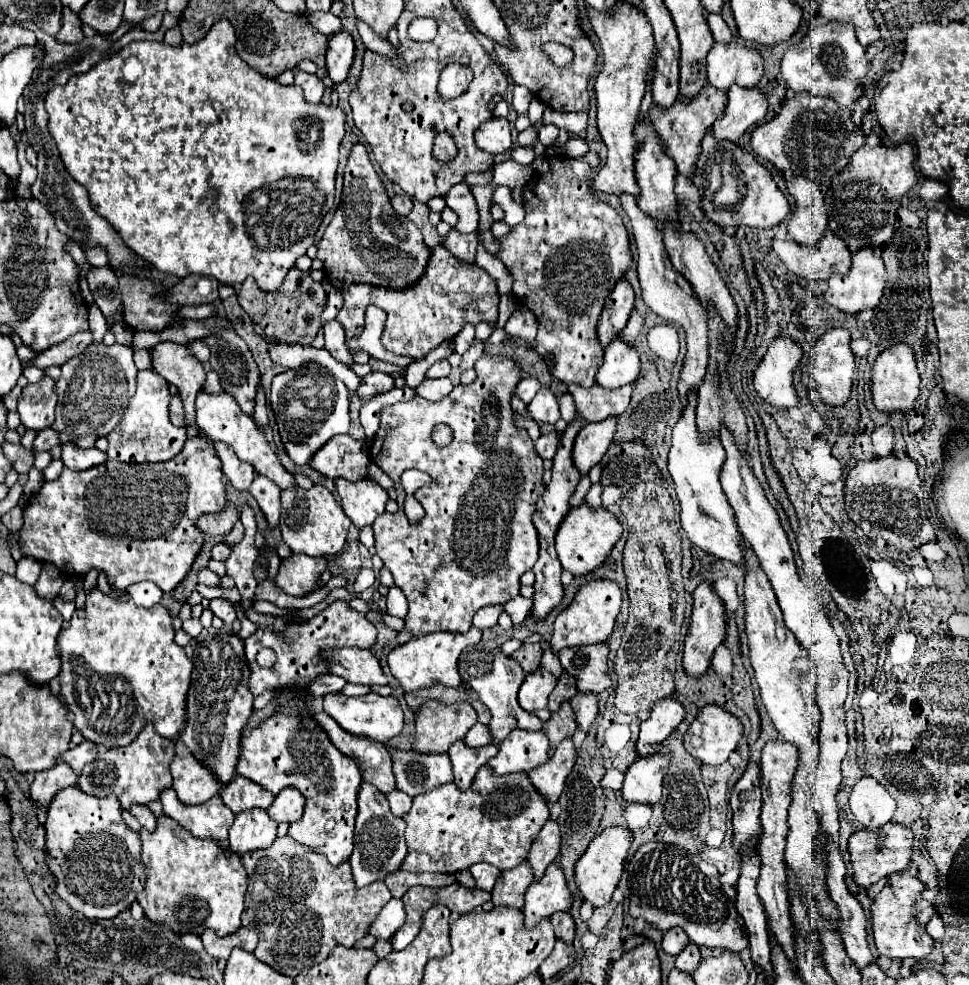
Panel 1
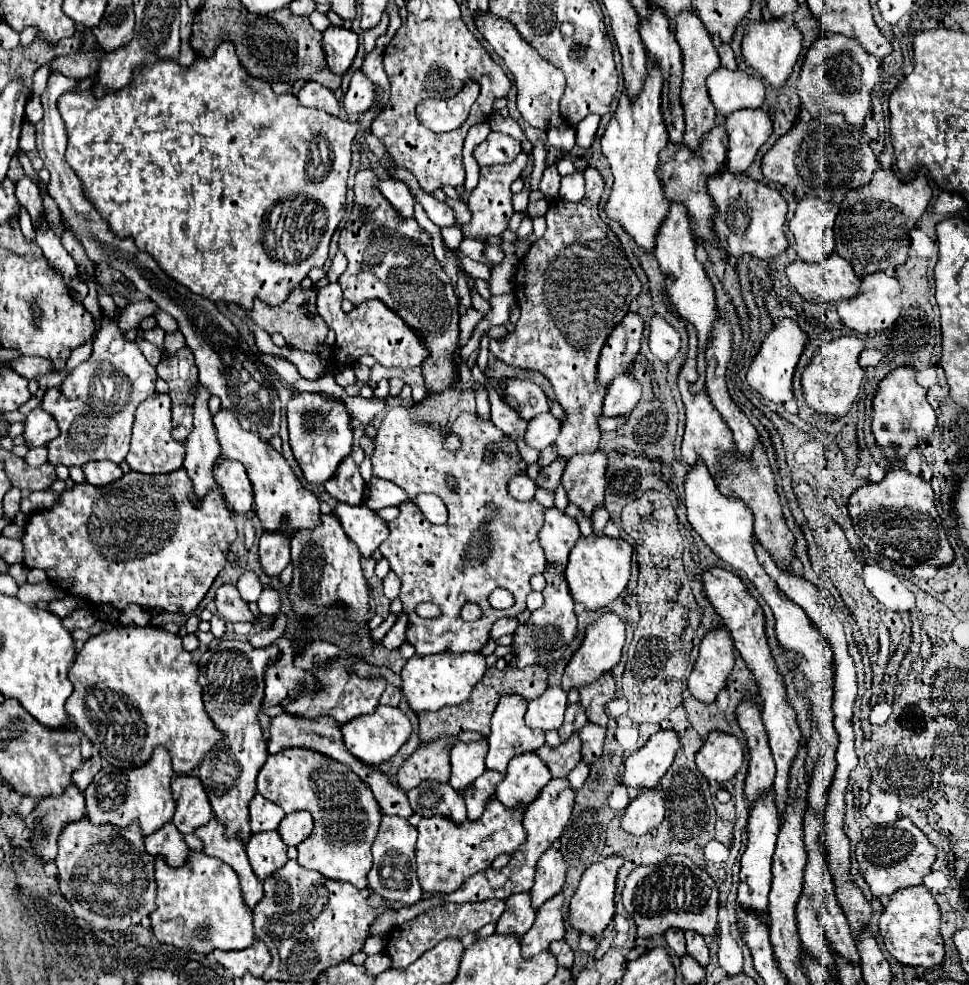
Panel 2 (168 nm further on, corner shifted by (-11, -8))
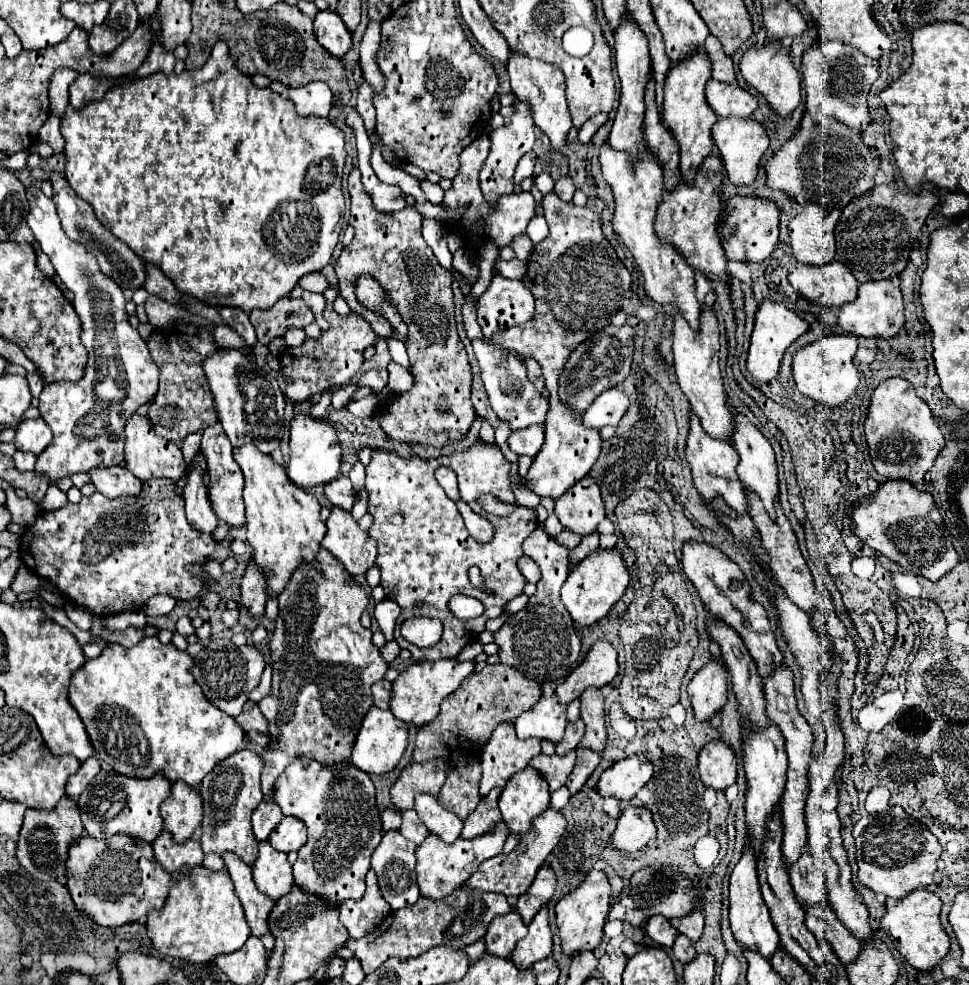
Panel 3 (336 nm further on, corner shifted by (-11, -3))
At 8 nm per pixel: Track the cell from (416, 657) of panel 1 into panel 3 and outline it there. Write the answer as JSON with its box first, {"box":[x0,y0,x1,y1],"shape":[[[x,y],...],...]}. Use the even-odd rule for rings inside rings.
{"box":[391,658,477,726],"shape":[[[441,658],[441,660],[423,660],[423,662],[413,662],[407,666],[399,678],[393,682],[393,698],[391,698],[391,710],[397,718],[401,718],[407,724],[423,726],[431,720],[437,718],[439,714],[439,704],[445,696],[455,692],[465,678],[469,678],[475,672],[477,662],[467,660],[461,662],[457,658]]]}

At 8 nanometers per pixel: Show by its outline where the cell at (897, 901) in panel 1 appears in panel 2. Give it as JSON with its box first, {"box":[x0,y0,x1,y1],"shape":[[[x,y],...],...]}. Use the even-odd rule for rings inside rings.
{"box":[879,885,945,969],"shape":[[[925,885],[905,887],[905,889],[893,893],[889,905],[885,907],[885,911],[879,919],[879,931],[883,935],[885,949],[901,965],[923,967],[923,969],[931,969],[931,967],[939,965],[945,957],[943,939],[939,933],[939,917],[941,917],[939,905]]]}

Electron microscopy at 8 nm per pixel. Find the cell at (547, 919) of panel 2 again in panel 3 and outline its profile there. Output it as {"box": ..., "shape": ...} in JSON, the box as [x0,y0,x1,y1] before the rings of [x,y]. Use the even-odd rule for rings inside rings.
{"box":[511,904,553,968],"shape":[[[545,904],[531,920],[529,934],[523,940],[519,940],[519,944],[515,946],[511,960],[519,968],[529,968],[537,960],[549,956],[551,950],[553,950],[553,932],[549,926],[549,908]]]}

